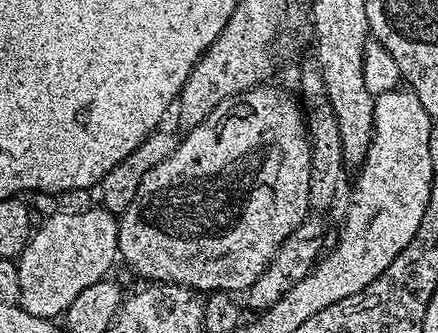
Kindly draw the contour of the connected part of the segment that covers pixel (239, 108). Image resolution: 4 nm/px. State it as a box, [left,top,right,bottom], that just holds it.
[118,84,311,292]

